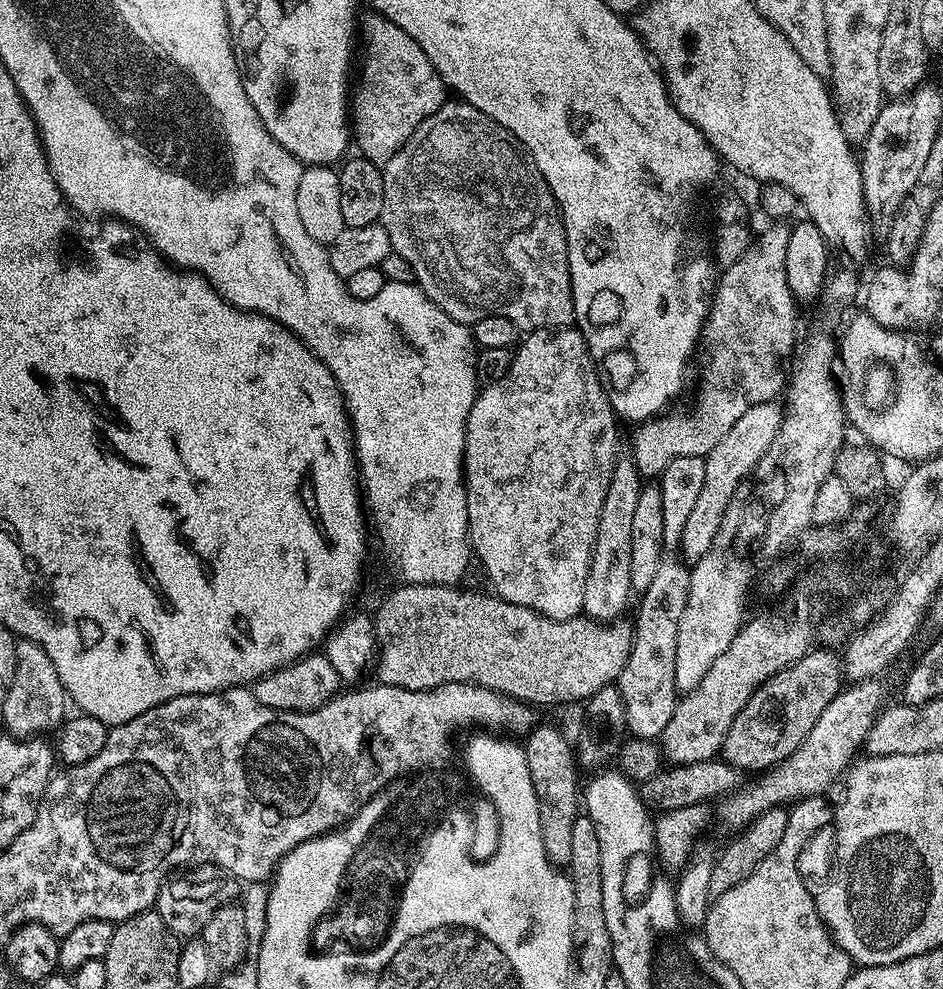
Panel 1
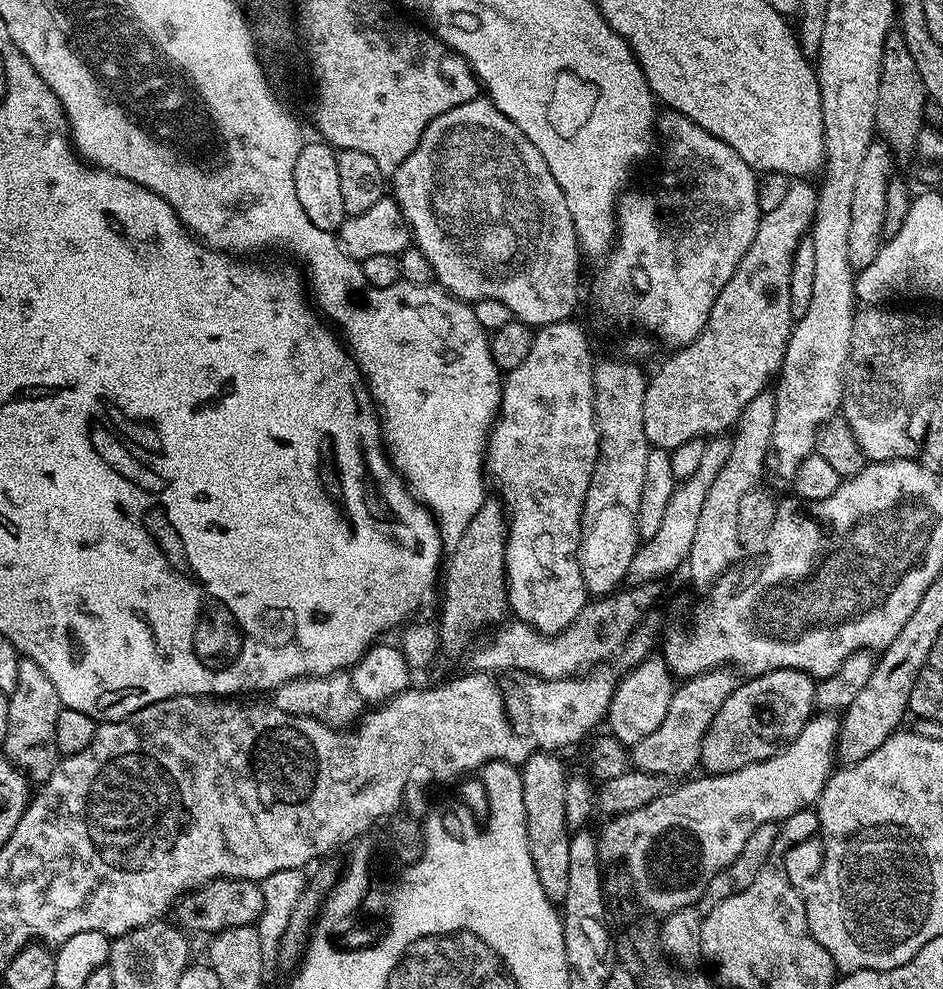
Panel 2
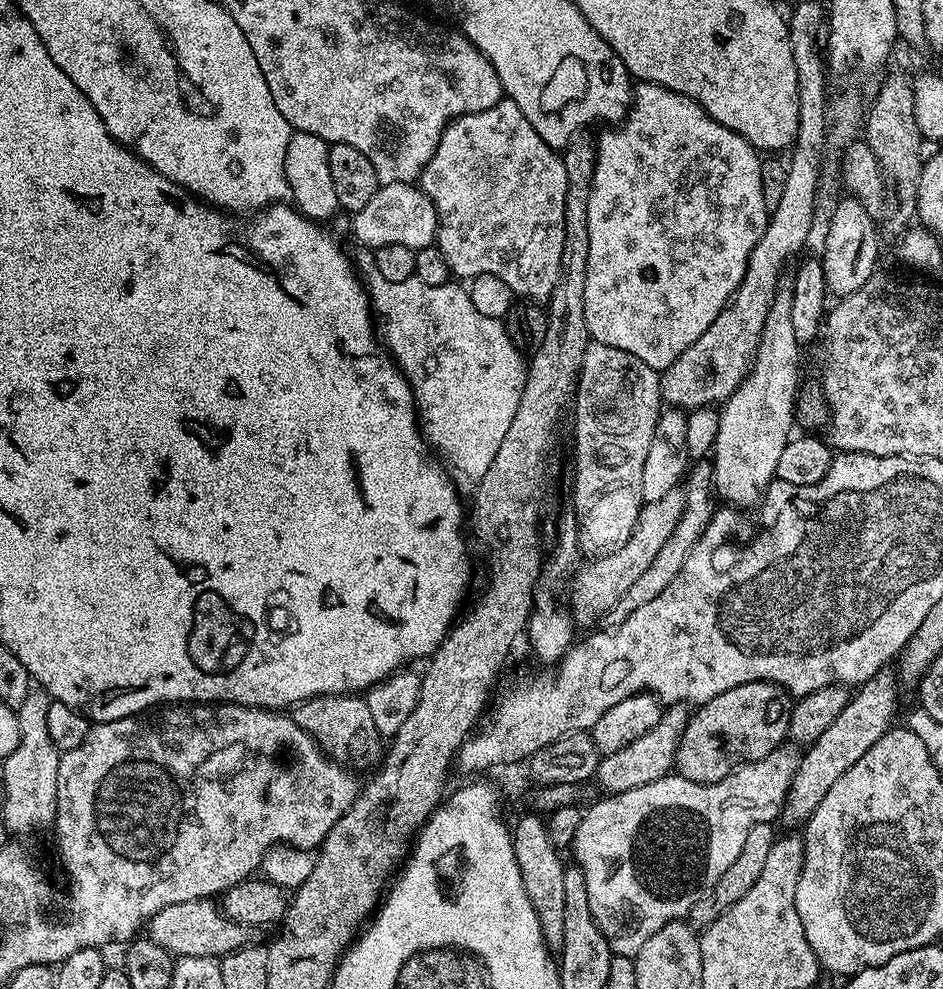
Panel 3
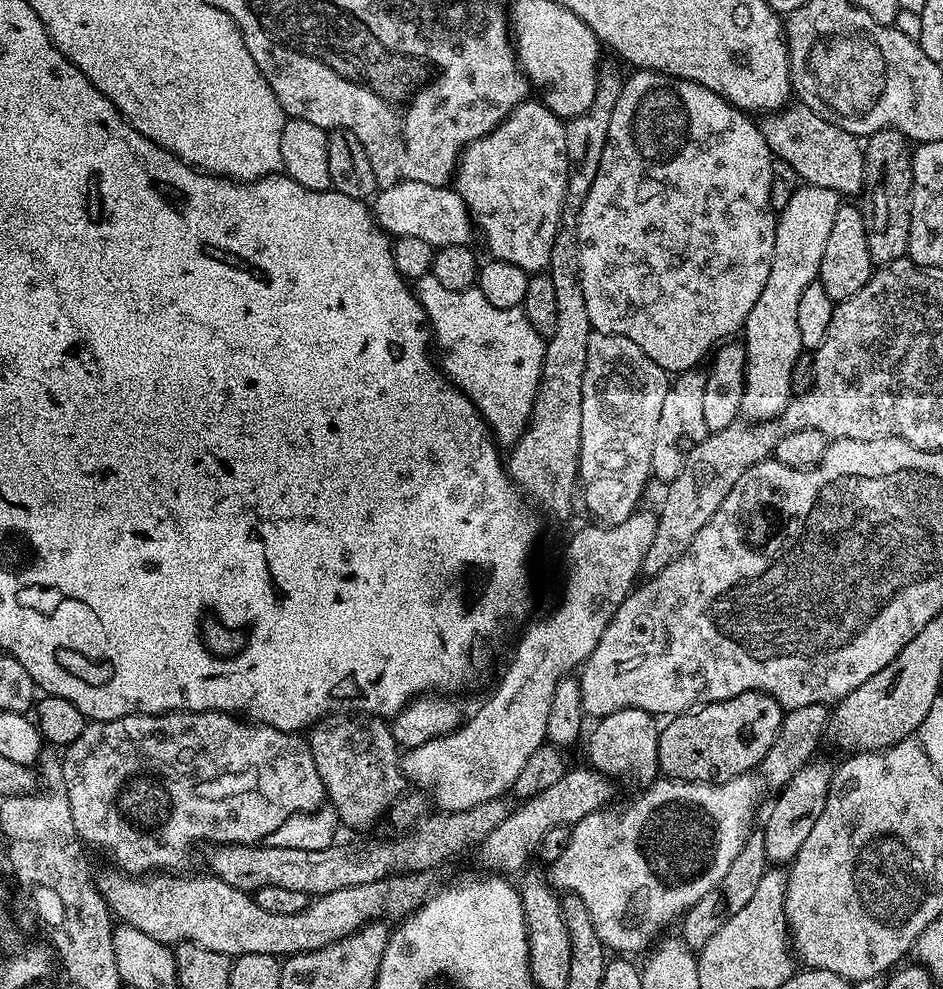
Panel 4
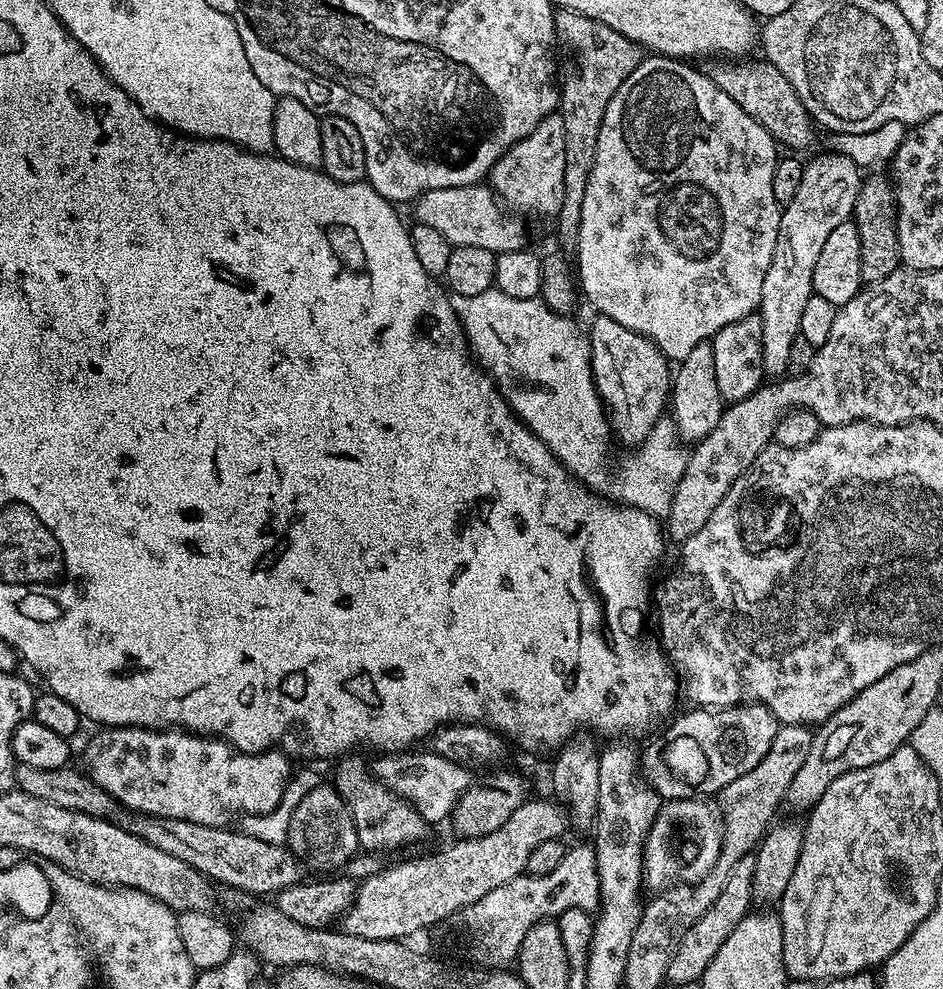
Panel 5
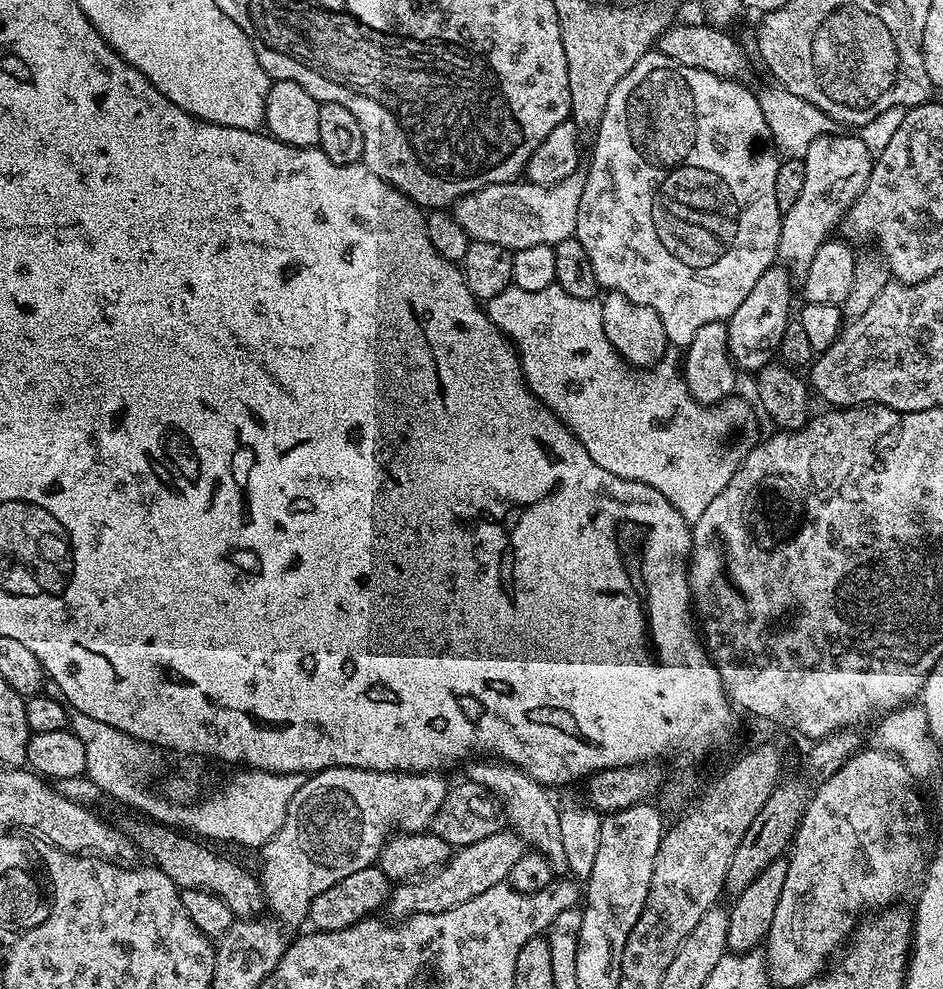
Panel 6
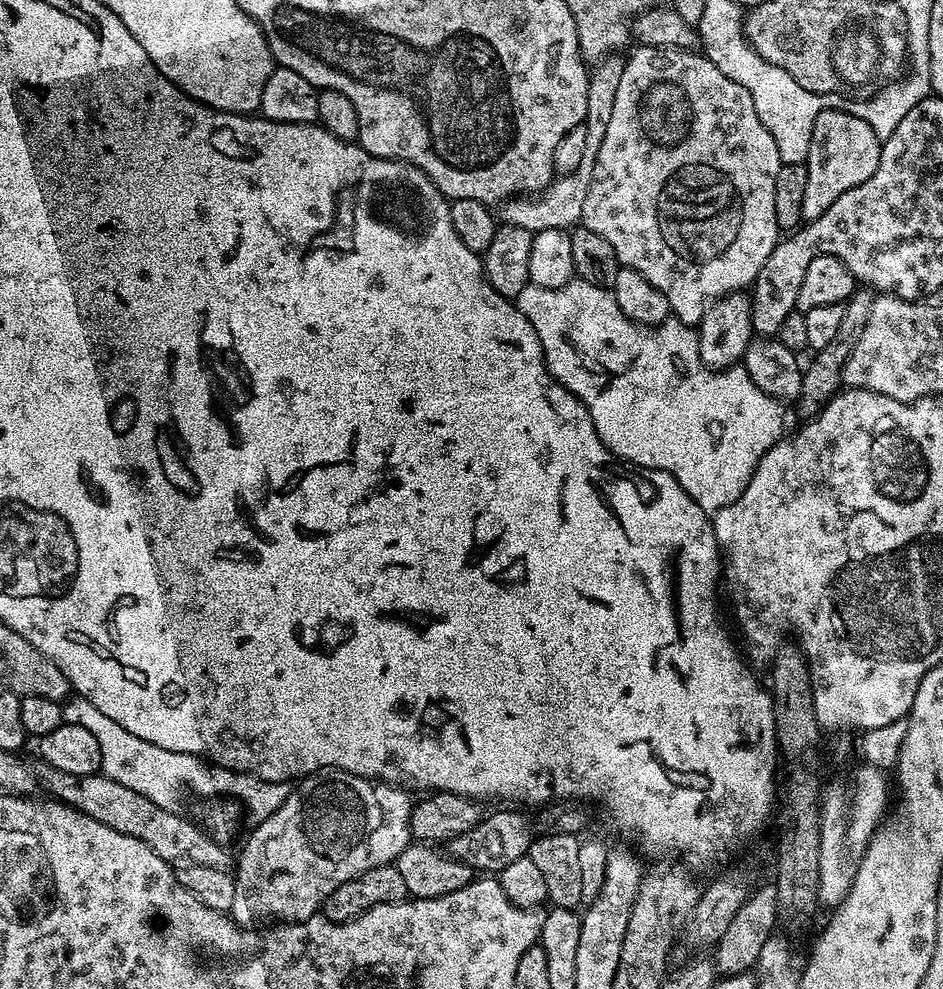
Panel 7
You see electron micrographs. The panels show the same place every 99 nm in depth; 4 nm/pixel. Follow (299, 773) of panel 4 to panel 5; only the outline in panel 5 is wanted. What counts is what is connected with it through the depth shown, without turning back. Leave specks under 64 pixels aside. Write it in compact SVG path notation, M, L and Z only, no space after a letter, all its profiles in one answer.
M105 727L92 741L88 744L88 749L84 752L84 760L88 763L86 774L98 786L102 786L102 790L106 790L106 794L112 796L113 801L121 809L128 812L145 812L151 816L161 816L162 818L180 818L186 822L202 822L206 826L214 826L222 828L231 825L232 819L243 818L250 815L266 815L268 812L274 811L279 806L280 800L283 798L283 792L286 790L288 780L294 775L292 769L293 761L289 759L283 751L269 750L266 752L240 752L237 748L233 748L227 740L219 739L215 736L201 736L198 732L189 732L174 728L110 728Z

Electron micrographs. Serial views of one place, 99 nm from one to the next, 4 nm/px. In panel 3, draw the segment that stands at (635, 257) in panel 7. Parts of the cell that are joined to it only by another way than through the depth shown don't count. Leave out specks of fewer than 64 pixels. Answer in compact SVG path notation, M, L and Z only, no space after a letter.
M657 84L635 85L632 94L632 105L628 115L619 121L609 132L604 132L596 144L596 169L592 179L590 198L586 206L586 222L588 223L588 253L586 254L586 330L595 343L602 346L614 346L614 350L626 350L626 354L634 354L634 358L642 358L646 366L663 370L675 362L687 347L705 334L710 322L722 314L732 295L738 290L742 278L746 274L746 266L750 262L750 254L762 238L768 225L770 209L762 202L762 170L761 153L742 134L722 126L698 102L686 98L669 88Z

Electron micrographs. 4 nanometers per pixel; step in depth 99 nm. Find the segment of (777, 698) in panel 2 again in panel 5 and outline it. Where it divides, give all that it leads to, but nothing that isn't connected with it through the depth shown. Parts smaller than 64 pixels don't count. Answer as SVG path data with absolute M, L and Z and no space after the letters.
M738 704L731 708L722 708L719 710L692 710L696 712L684 712L657 740L652 740L648 744L648 749L643 749L640 760L640 771L648 785L655 788L657 796L664 800L691 800L693 798L712 798L720 793L723 788L730 786L730 782L734 782L734 778L742 778L742 774L746 774L746 770L754 770L754 766L758 766L758 762L762 762L762 758L766 758L766 754L770 750L770 742L774 742L776 737L776 729L778 721L776 715L769 710L764 704Z

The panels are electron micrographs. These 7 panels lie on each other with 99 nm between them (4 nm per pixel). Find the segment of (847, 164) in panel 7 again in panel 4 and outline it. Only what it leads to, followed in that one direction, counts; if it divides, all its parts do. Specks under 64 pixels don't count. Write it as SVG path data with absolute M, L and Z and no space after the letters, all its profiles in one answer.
M804 184L796 189L794 198L779 209L770 278L766 278L766 286L762 286L762 294L758 294L758 302L754 302L754 310L750 310L742 329L746 370L740 416L745 421L773 420L793 397L790 370L794 370L794 362L798 362L801 352L805 351L798 334L798 302L806 286L817 283L822 253L841 203L840 193Z

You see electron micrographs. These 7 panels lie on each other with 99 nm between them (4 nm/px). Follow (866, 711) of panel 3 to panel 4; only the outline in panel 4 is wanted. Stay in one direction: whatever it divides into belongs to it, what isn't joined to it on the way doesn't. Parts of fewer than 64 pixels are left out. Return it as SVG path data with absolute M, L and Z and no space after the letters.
M813 758L794 774L792 781L775 793L776 801L764 820L762 831L766 842L766 858L773 865L788 866L795 860L798 850L806 843L806 837L810 834L814 822L822 815L822 809L826 807L828 787L832 785L833 765L828 765L821 758Z

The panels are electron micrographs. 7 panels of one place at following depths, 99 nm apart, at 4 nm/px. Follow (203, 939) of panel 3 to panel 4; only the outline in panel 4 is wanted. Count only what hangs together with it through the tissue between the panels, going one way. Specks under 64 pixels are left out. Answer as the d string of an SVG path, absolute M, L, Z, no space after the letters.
M120 870L111 871L112 872L106 873L104 877L99 877L98 887L100 889L100 896L106 901L109 909L111 909L111 911L115 913L119 919L120 916L122 919L124 919L121 921L123 921L127 927L134 928L136 930L142 930L142 934L150 934L150 938L154 938L158 942L162 942L163 944L169 946L175 946L177 944L181 944L183 940L189 940L198 946L206 946L208 950L214 950L218 954L226 954L227 956L231 956L233 958L245 956L246 954L270 954L271 956L277 958L287 958L290 956L295 956L297 952L313 952L314 950L325 948L325 946L328 944L338 942L342 938L346 938L350 934L360 931L360 929L366 924L383 921L385 919L384 915L388 915L389 918L387 917L387 919L392 922L403 921L405 918L411 916L412 913L415 912L416 909L419 908L420 905L423 904L430 895L430 887L428 888L427 880L429 877L427 875L399 874L391 875L384 880L370 882L369 885L350 886L346 889L334 890L333 893L317 895L315 899L305 906L305 908L298 910L298 914L270 914L268 911L262 910L262 906L258 906L256 899L249 895L249 893L243 892L242 889L235 889L234 886L230 886L226 882L222 882L218 877L211 874L203 874L204 876L180 876L184 874L152 874L149 875L147 879L145 879L148 881L143 884L143 882L140 881L143 879L133 878L131 875L125 874Z

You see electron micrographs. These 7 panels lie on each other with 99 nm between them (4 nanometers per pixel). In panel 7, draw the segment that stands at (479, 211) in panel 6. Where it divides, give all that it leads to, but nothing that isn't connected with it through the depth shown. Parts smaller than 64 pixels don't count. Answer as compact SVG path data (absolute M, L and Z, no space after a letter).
M613 54L595 67L588 78L588 113L582 127L586 130L586 150L582 150L582 162L578 162L578 170L557 175L543 192L535 193L534 199L525 194L509 198L499 205L498 216L503 223L512 224L530 233L542 230L571 230L580 224L582 205L586 202L586 194L590 190L590 177L594 174L594 162L598 158L598 149L602 146L602 138L606 138L606 125L610 122L610 113L614 111L614 98L618 95L618 82L622 82L625 57Z

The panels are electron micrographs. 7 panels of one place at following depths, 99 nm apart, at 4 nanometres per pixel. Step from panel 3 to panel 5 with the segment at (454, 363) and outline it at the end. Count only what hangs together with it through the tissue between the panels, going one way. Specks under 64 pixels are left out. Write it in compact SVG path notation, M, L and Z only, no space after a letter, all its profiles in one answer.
M495 286L482 294L456 296L454 307L468 337L471 355L492 377L493 384L512 408L512 413L524 421L524 425L581 484L593 493L604 494L608 488L610 417L592 380L592 348L588 345L587 335L582 328L580 332L575 324L575 319L550 310L539 298L510 298Z

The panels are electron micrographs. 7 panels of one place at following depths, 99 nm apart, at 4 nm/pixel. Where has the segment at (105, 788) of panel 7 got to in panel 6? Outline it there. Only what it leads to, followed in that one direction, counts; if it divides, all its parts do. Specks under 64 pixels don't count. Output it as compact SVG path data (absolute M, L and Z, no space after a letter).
M147 819L132 820L126 827L126 835L141 853L149 856L151 863L167 874L181 890L199 890L213 892L222 902L226 902L236 918L256 918L265 911L264 889L260 881L246 869L219 856L199 839L188 837L161 823L149 822Z

